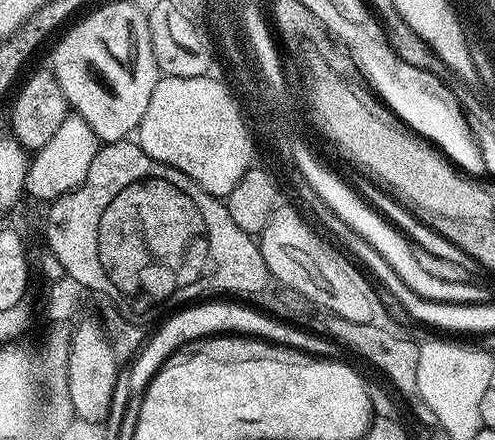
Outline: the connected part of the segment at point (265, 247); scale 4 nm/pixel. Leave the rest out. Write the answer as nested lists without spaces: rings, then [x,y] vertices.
[[[276,206],[269,225],[265,225],[257,239],[270,278],[284,283],[288,292],[303,296],[308,304],[315,306],[316,303],[332,311],[332,316],[354,323],[376,322],[379,299],[372,280],[330,238],[320,234],[310,222],[307,224],[297,208],[283,206]]]

